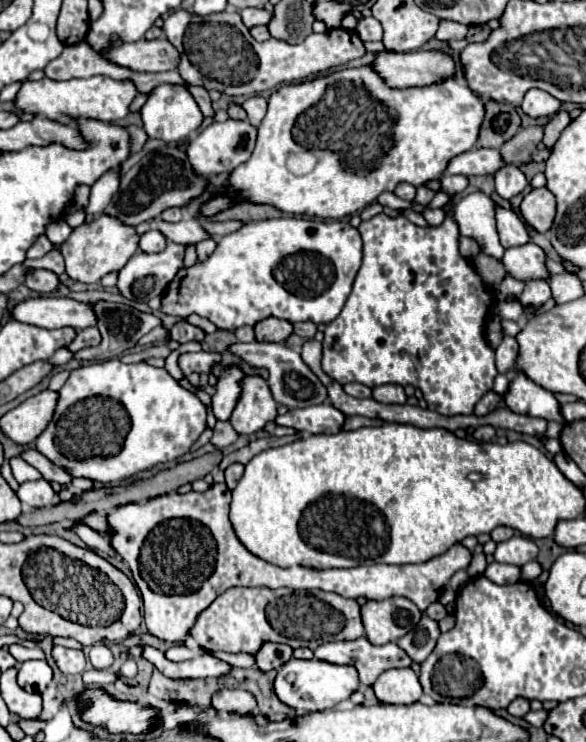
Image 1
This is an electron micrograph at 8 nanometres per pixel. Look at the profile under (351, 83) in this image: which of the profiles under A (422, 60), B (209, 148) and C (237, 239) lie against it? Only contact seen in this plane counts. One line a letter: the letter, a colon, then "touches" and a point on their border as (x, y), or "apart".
A: touches (410, 86)
B: touches (251, 153)
C: touches (314, 218)

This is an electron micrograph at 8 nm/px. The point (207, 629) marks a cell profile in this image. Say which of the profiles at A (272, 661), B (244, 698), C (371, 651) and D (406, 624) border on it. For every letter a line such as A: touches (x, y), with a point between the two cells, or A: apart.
A: touches (274, 642)
B: apart
C: touches (339, 640)
D: touches (361, 620)

